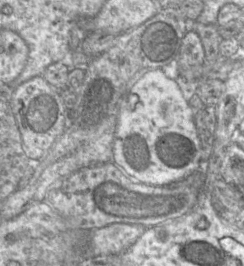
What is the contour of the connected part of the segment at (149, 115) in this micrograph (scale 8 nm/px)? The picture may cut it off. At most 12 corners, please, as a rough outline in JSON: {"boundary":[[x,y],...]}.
{"boundary":[[169,72],[122,97],[112,160],[144,184],[201,168],[192,109]]}

